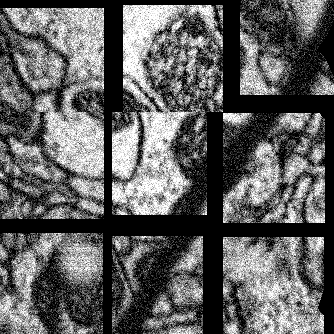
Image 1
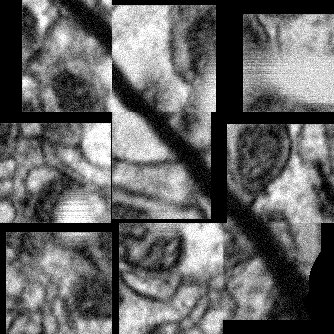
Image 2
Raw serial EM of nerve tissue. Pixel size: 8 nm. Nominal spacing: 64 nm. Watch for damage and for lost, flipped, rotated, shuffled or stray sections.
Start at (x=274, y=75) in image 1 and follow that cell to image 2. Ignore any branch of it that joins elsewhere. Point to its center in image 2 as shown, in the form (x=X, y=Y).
(x=189, y=126)

